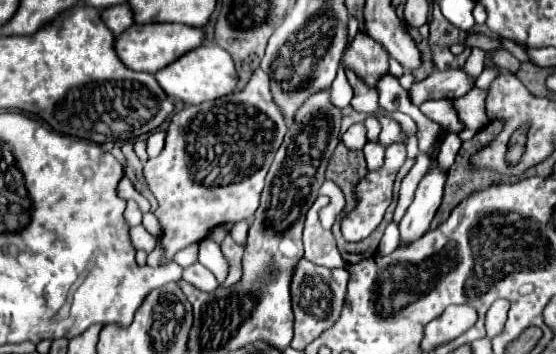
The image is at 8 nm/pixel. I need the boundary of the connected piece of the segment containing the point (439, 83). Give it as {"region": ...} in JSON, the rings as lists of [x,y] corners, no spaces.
{"region":[[[462,68],[444,70],[444,72],[436,70],[426,80],[420,80],[410,88],[410,98],[416,106],[420,106],[426,100],[460,98],[474,86],[476,86],[476,78],[466,74]]]}

